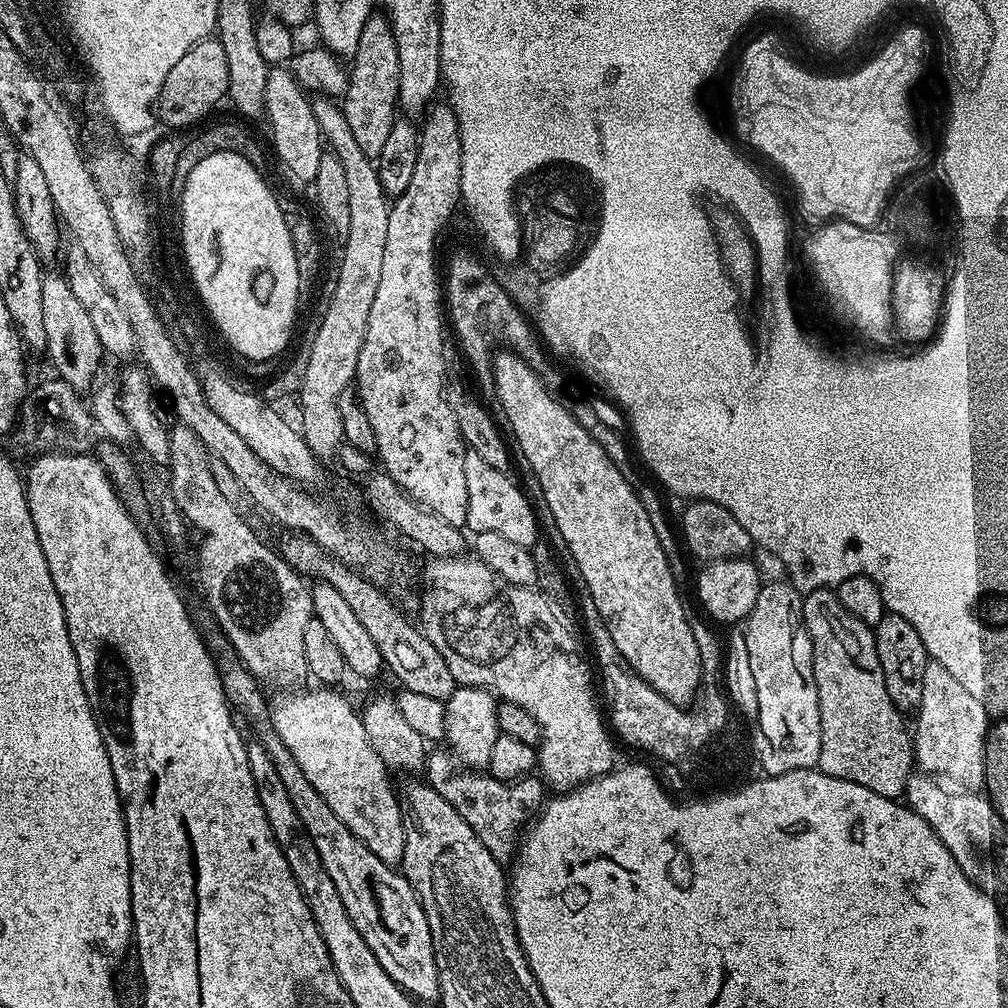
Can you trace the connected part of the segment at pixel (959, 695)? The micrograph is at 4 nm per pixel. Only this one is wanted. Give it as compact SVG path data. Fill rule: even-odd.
M929 660L922 674L922 702L915 713L916 732L912 736L915 763L921 773L941 781L953 780L964 790L976 790L984 784L984 751L990 717L965 688L956 681L946 666Z

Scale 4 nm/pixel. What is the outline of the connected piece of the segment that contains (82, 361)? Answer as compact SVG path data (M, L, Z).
M45 271L42 275L42 323L46 326L46 355L56 367L55 375L68 382L79 394L84 394L92 387L96 363L105 359L106 353L98 342L98 334L85 308L78 303L74 290L70 290L67 276L56 272Z

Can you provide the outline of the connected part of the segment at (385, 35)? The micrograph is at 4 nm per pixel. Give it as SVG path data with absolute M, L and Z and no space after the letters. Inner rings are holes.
M372 14L366 18L357 52L350 58L348 89L342 97L346 122L354 133L358 146L370 157L377 158L382 153L391 126L398 119L398 98L398 46L395 45L391 22L383 14Z

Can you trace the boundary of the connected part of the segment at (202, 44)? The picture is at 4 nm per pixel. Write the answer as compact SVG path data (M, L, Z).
M219 39L200 40L182 56L181 61L170 70L162 84L156 100L156 116L173 128L186 128L196 120L205 119L220 100L228 93L229 71L227 69L225 48Z

